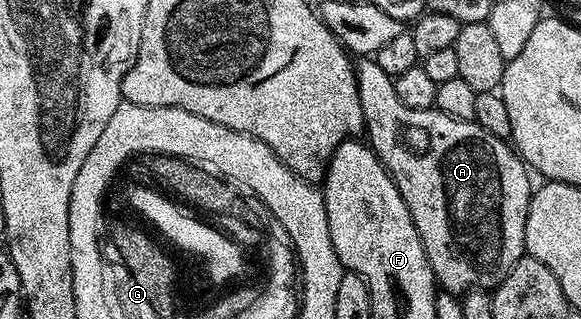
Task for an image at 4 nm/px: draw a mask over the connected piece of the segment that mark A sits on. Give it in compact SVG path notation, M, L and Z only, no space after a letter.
M361 56L356 59L355 69L357 72L357 87L359 88L359 104L363 104L363 116L365 117L364 133L367 137L368 145L372 146L377 154L378 160L385 166L385 171L393 178L393 183L399 188L399 196L407 204L407 212L411 212L411 220L419 232L419 240L423 244L423 252L427 252L427 260L433 269L433 277L437 279L437 285L444 293L464 296L469 290L487 290L492 291L504 280L515 268L517 261L526 253L525 249L525 225L527 224L527 212L529 211L529 202L533 198L535 189L534 183L529 183L531 177L530 171L524 162L521 161L516 149L506 139L491 136L477 122L464 122L455 120L447 116L441 110L436 108L432 110L416 110L407 108L399 96L395 96L394 78L383 68L379 68L376 60L369 56Z

